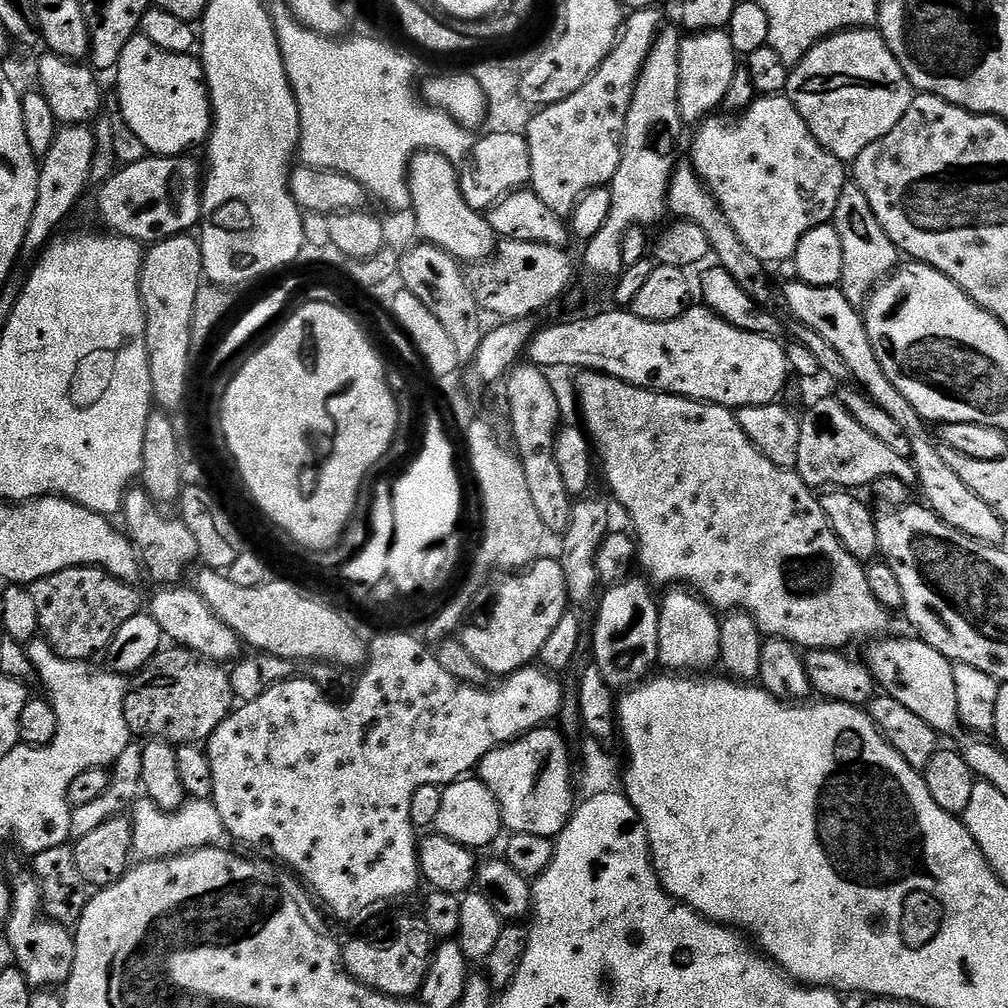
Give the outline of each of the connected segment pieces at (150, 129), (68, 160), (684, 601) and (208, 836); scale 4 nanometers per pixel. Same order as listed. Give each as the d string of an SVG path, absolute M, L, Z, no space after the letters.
M137 34L126 42L115 76L120 116L151 155L180 158L207 141L212 130L212 103L204 83L204 68L195 55L179 56L158 50L150 38Z
M64 126L56 133L50 154L39 161L38 202L34 202L34 214L26 230L23 255L39 257L57 235L56 227L76 208L76 203L84 196L92 180L92 167L96 157L96 134L88 126Z
M676 586L665 600L659 601L658 618L659 663L676 674L704 674L707 668L720 664L720 621L721 617L703 596L684 586Z
M140 798L130 808L132 822L132 851L137 861L166 860L183 852L196 852L200 848L215 848L225 839L222 814L211 800L189 799L176 812L162 810L152 800Z

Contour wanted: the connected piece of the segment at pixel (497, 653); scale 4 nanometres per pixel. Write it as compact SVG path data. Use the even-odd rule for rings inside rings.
M540 558L519 574L505 575L496 588L496 604L492 604L476 621L465 623L458 632L462 646L493 677L503 678L539 661L542 646L554 634L554 626L562 622L570 601L566 574L559 559Z

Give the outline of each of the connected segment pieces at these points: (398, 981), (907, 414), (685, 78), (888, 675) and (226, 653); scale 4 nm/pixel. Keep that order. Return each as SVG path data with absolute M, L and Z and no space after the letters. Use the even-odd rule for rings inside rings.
M404 916L396 920L388 936L381 940L352 940L342 948L344 968L359 984L365 984L383 996L412 998L419 993L422 982L432 965L434 937L419 916Z
M799 280L789 281L784 286L786 304L797 323L802 323L820 334L834 350L842 356L846 366L852 372L851 379L861 384L863 395L886 410L890 418L898 421L898 426L906 430L906 438L910 438L912 447L912 469L916 472L915 483L920 484L923 503L932 509L932 513L942 522L954 526L954 530L962 530L962 534L970 534L970 538L980 540L983 544L1003 545L1006 522L950 470L950 465L942 458L937 437L928 433L929 425L920 417L918 410L898 394L898 386L886 378L886 370L878 362L878 354L874 354L874 346L870 342L861 311L839 290L839 287L816 287Z
M727 31L697 32L680 41L678 50L678 110L685 125L699 125L723 105L730 78L738 67L738 53Z
M880 638L869 643L866 663L876 679L877 685L887 695L892 696L906 710L918 714L926 726L930 726L938 734L961 731L962 725L958 714L958 690L954 690L954 665L946 659L934 646L925 640L888 640Z
M164 586L152 596L152 601L147 601L147 611L154 618L154 622L158 622L161 633L165 637L168 636L173 645L181 648L189 648L191 652L197 652L200 656L205 656L207 660L217 662L232 662L241 655L242 641L240 637L234 634L234 630L230 630L230 626L226 626L226 622L222 622L222 618L218 618L218 614L214 614L214 610L210 610L209 606L201 598L200 593L191 587L185 586Z

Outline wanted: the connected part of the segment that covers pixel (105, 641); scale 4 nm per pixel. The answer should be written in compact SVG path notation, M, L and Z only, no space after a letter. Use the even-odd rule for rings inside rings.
M95 566L82 568L67 568L58 570L58 574L50 574L41 580L35 580L30 585L34 598L34 607L38 610L38 622L42 638L54 646L54 654L67 660L92 660L96 655L103 653L112 645L112 639L122 630L130 618L134 618L142 608L140 596L135 592L131 583L116 579L109 572Z

